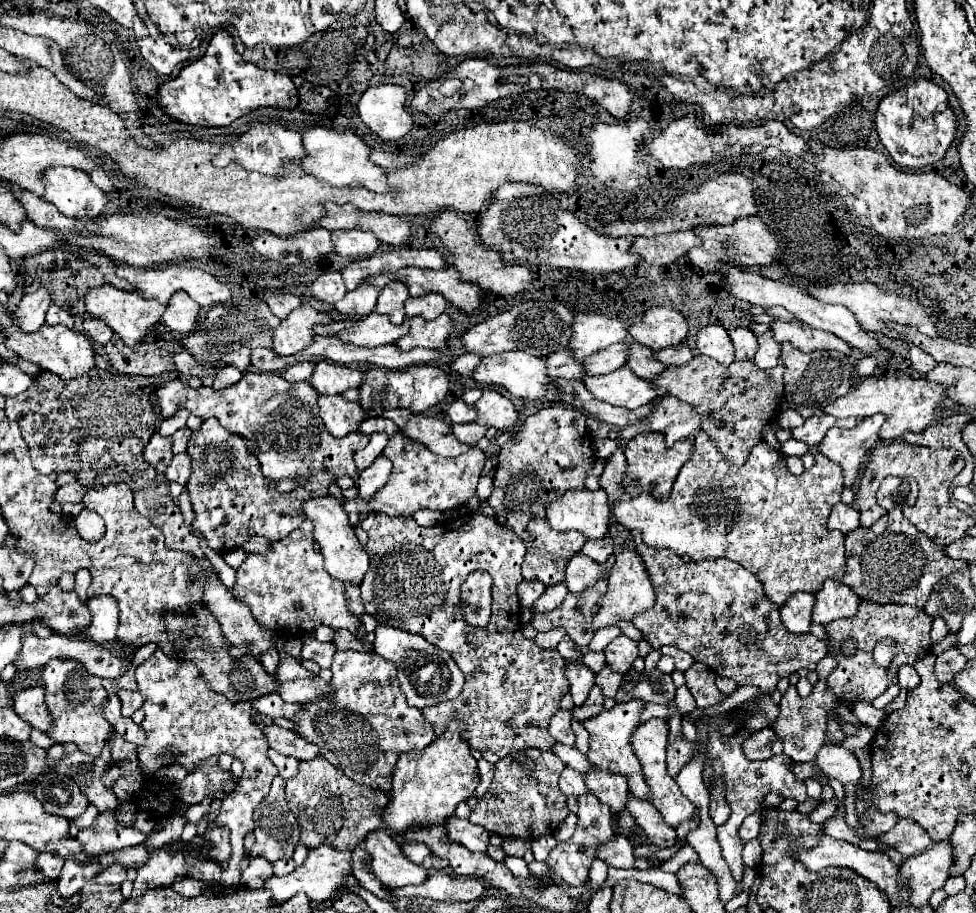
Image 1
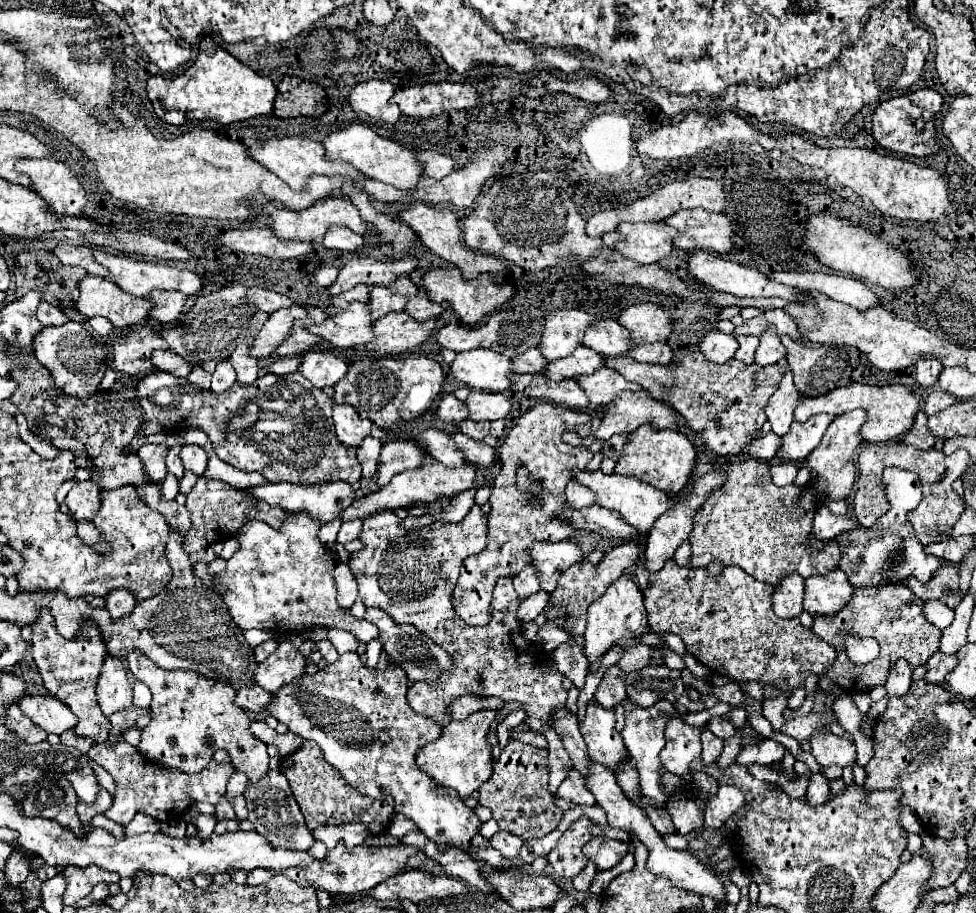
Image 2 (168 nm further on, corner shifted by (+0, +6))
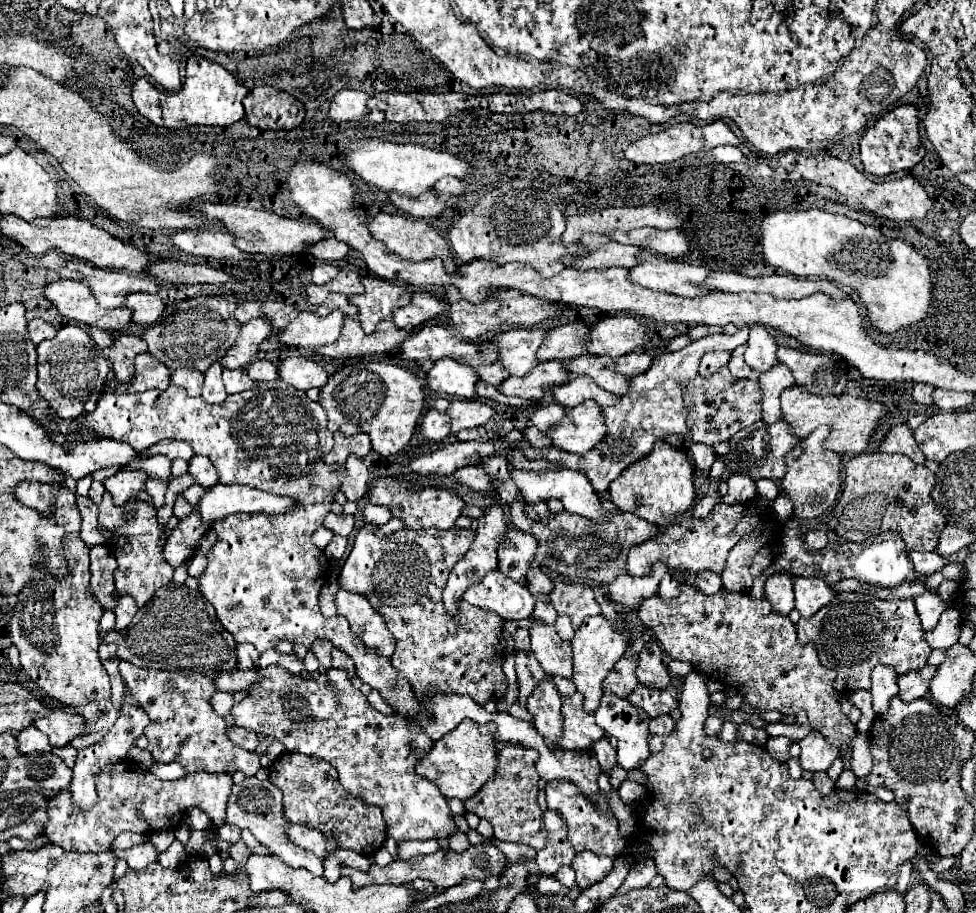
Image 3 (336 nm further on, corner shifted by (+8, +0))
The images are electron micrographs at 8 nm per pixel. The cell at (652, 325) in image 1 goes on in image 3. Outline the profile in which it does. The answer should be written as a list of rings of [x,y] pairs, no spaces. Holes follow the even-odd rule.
[[[630,314],[608,316],[590,328],[586,352],[596,356],[610,356],[616,360],[642,346],[644,334],[646,328]]]

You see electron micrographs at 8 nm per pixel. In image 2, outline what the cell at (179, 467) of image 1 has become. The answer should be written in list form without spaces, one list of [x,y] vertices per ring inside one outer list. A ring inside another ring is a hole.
[[[182,446],[180,450],[180,458],[186,470],[194,472],[196,476],[202,476],[208,464],[208,456],[200,446]]]

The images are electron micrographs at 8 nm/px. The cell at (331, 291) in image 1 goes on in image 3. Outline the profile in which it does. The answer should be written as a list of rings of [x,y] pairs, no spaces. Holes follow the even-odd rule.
[[[320,264],[320,266],[314,266],[312,280],[314,280],[314,284],[324,284],[324,282],[332,280],[336,274],[338,274],[336,266],[332,266],[332,264]]]

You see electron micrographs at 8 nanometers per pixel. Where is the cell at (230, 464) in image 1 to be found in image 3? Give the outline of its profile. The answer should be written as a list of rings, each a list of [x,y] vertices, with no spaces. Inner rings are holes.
[[[194,508],[194,514],[182,520],[172,534],[166,538],[164,544],[164,560],[172,566],[178,568],[186,564],[194,554],[196,554],[196,542],[208,532],[210,524],[204,524],[198,516],[198,510]]]

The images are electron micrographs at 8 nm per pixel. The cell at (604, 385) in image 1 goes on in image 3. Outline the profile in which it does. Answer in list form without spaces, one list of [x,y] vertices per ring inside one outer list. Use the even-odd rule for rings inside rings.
[[[576,376],[574,380],[570,380],[558,388],[550,388],[550,394],[564,408],[572,408],[576,404],[582,404],[584,400],[594,400],[594,402],[598,402],[598,406],[606,408],[618,400],[618,396],[598,388],[598,384],[594,384],[594,380],[590,380],[590,376]]]

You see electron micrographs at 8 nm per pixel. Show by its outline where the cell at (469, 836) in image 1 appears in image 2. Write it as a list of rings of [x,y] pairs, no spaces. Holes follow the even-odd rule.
[[[346,652],[334,664],[328,664],[312,676],[304,674],[304,678],[298,678],[290,686],[278,690],[276,700],[266,708],[266,714],[272,714],[280,722],[284,722],[290,732],[300,734],[304,740],[316,742],[324,752],[324,758],[336,770],[340,770],[340,774],[362,794],[370,798],[392,796],[396,802],[396,812],[414,820],[428,840],[466,850],[470,846],[470,840],[478,834],[482,822],[474,814],[474,810],[468,808],[458,794],[454,794],[454,790],[438,786],[422,770],[418,770],[414,760],[416,750],[436,740],[442,728],[432,722],[432,718],[420,716],[408,706],[406,690],[408,678],[400,666],[388,666],[386,670],[368,668],[364,666],[358,652]]]

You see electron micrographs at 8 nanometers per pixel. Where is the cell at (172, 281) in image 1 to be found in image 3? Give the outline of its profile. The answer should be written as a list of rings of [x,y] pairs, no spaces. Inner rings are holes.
[[[68,260],[66,266],[84,276],[82,278],[84,284],[90,286],[94,298],[102,308],[122,306],[126,296],[132,292],[146,292],[146,294],[160,292],[160,286],[154,280],[150,280],[150,276],[136,276],[112,268],[98,268],[82,260]]]

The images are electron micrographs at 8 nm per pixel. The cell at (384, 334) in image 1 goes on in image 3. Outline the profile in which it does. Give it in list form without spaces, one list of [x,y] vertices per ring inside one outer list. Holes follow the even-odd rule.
[[[334,310],[328,316],[318,316],[314,312],[300,312],[296,320],[292,320],[282,332],[278,332],[278,340],[286,346],[302,346],[302,348],[326,346],[340,336],[344,318],[346,316],[340,310]]]

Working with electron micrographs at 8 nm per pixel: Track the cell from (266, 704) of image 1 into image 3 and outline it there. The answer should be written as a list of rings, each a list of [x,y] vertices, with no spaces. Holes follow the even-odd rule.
[[[216,691],[214,694],[214,698],[210,700],[212,702],[212,708],[216,710],[216,714],[220,714],[222,718],[224,716],[230,715],[230,708],[238,702],[238,700],[242,700],[242,698],[246,697],[246,691],[240,692],[220,692]]]

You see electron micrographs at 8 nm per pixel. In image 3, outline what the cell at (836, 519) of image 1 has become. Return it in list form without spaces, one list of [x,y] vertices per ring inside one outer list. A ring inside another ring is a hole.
[[[810,530],[806,536],[804,536],[804,542],[810,550],[822,550],[826,548],[828,544],[828,538],[826,538],[826,532],[824,530]]]

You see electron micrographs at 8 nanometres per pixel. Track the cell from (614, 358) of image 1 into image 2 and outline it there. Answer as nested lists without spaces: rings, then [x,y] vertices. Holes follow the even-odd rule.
[[[578,346],[574,354],[554,360],[546,366],[544,374],[552,380],[564,380],[564,378],[578,378],[582,374],[592,374],[594,370],[602,368],[606,364],[606,356],[590,350],[588,346]]]

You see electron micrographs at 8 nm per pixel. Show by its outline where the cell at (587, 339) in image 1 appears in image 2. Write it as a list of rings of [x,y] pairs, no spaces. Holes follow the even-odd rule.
[[[556,310],[546,318],[546,330],[542,332],[540,350],[548,360],[566,358],[576,346],[582,344],[584,330],[598,322],[594,314],[584,310]]]

